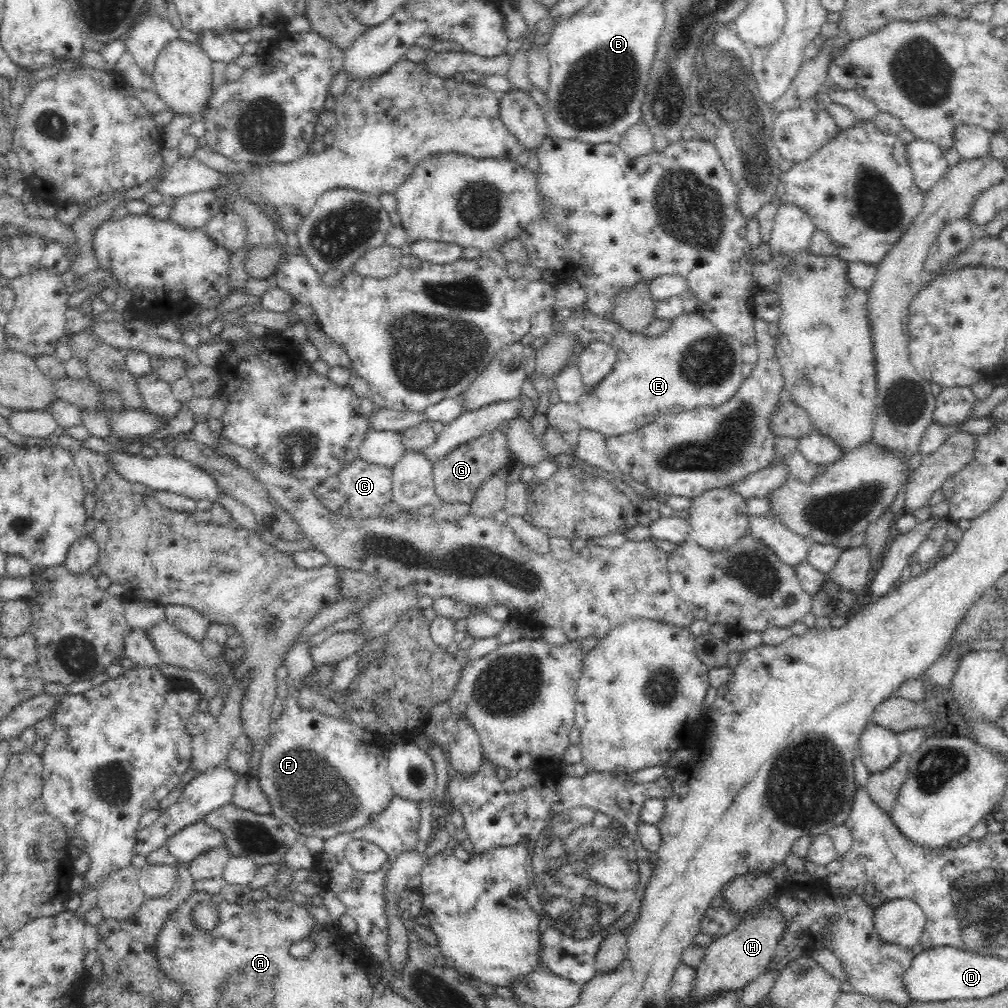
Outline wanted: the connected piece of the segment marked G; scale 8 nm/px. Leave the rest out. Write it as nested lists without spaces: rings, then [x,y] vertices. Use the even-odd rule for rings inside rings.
[[[498,429],[460,444],[432,464],[436,498],[468,504],[478,486],[488,478],[488,475],[500,467],[506,468],[512,462],[512,456],[506,435]]]

